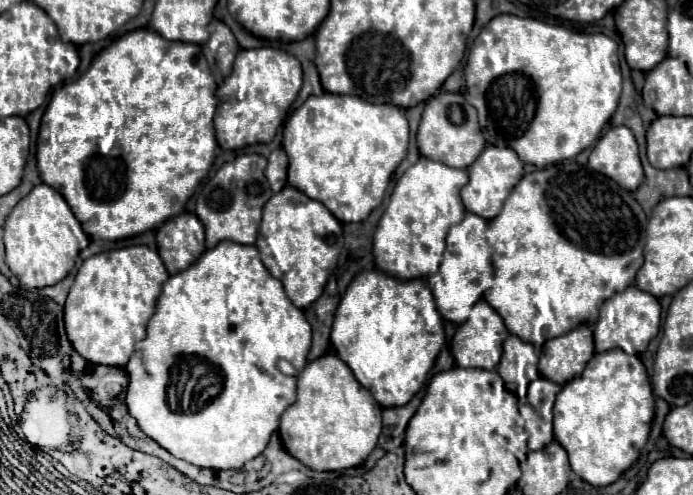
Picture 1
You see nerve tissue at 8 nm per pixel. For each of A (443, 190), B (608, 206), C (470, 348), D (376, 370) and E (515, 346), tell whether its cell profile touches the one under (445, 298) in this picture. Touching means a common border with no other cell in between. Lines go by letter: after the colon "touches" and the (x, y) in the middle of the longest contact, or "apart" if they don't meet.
A: touches (444, 248)
B: touches (487, 240)
C: touches (470, 313)
D: touches (433, 299)
E: apart

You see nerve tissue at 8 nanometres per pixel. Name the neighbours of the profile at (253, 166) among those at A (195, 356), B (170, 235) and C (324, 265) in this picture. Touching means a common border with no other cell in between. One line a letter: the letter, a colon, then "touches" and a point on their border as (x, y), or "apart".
A: touches (230, 240)
B: touches (204, 230)
C: touches (261, 219)

